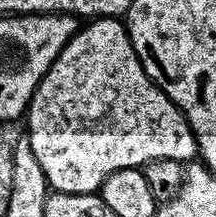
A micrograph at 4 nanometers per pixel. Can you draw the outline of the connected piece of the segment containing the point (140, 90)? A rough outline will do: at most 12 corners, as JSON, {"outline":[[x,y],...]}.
{"outline":[[88,20],[35,88],[25,140],[56,193],[194,162],[126,24]]}

